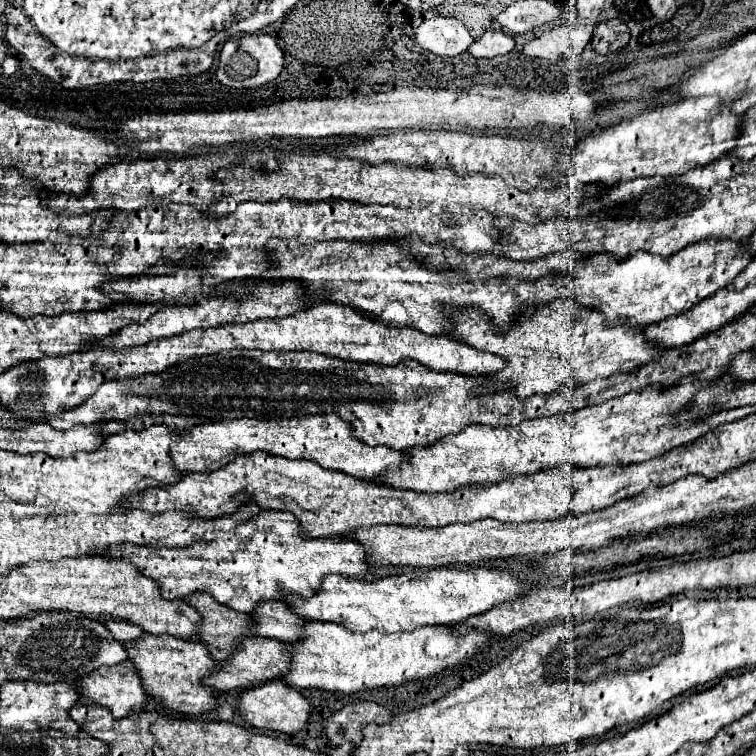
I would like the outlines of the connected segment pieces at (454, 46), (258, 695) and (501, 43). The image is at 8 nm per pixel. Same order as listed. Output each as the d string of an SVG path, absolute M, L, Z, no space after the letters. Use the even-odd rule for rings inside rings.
M419 13L419 31L415 31L415 43L425 51L441 57L457 57L469 49L473 37L469 29L455 17Z
M273 679L269 683L247 689L239 695L239 713L243 715L243 719L249 725L253 725L257 729L267 729L267 731L281 731L287 735L293 735L307 725L311 709L313 709L311 703L297 689L291 689L289 685L285 685L279 679Z
M487 31L481 39L477 39L471 45L473 57L495 57L495 55L507 55L513 51L515 39L503 31Z

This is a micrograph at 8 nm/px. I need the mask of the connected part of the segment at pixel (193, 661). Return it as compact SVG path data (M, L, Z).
M145 633L133 643L123 643L123 647L129 655L129 661L133 661L149 699L185 715L199 715L215 707L215 691L205 687L201 681L209 671L213 671L217 663L209 657L207 647L203 643L183 641L173 635L155 637Z

